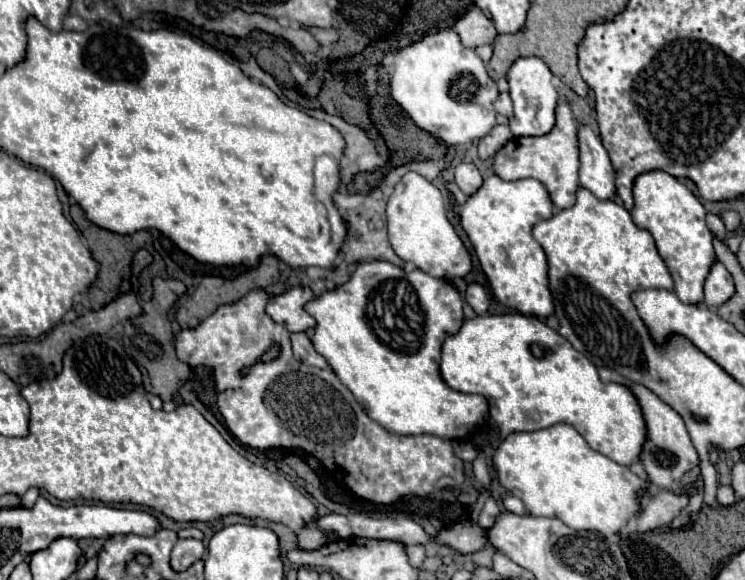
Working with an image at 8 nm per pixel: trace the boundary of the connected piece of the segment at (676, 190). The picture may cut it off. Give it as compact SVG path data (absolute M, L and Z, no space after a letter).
M649 170L649 172L639 174L633 184L633 200L635 200L635 204L633 204L631 216L637 226L649 230L651 236L655 238L659 256L663 258L663 262L669 268L669 274L673 278L673 292L685 304L703 304L703 282L705 282L709 268L715 260L715 252L713 252L713 244L711 244L713 236L705 224L703 204L697 200L697 196L683 182L679 182L677 178L673 178L671 174L667 174L663 170Z

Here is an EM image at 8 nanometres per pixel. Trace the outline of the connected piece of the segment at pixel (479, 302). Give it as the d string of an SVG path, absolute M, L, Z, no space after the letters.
M469 284L467 292L465 292L465 298L467 298L469 306L475 310L475 314L485 314L487 312L490 295L481 284Z

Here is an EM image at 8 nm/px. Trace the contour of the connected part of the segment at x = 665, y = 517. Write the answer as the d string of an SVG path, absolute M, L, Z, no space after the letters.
M655 490L651 498L643 502L643 512L639 520L639 532L663 528L669 524L685 506L689 504L689 494L667 494L665 490Z

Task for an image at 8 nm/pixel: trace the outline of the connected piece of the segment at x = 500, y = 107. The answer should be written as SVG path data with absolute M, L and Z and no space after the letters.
M501 92L499 96L497 96L497 100L495 100L495 110L499 112L499 114L503 114L503 116L511 116L511 110L513 110L513 106L511 106L511 98L509 98L509 92Z

